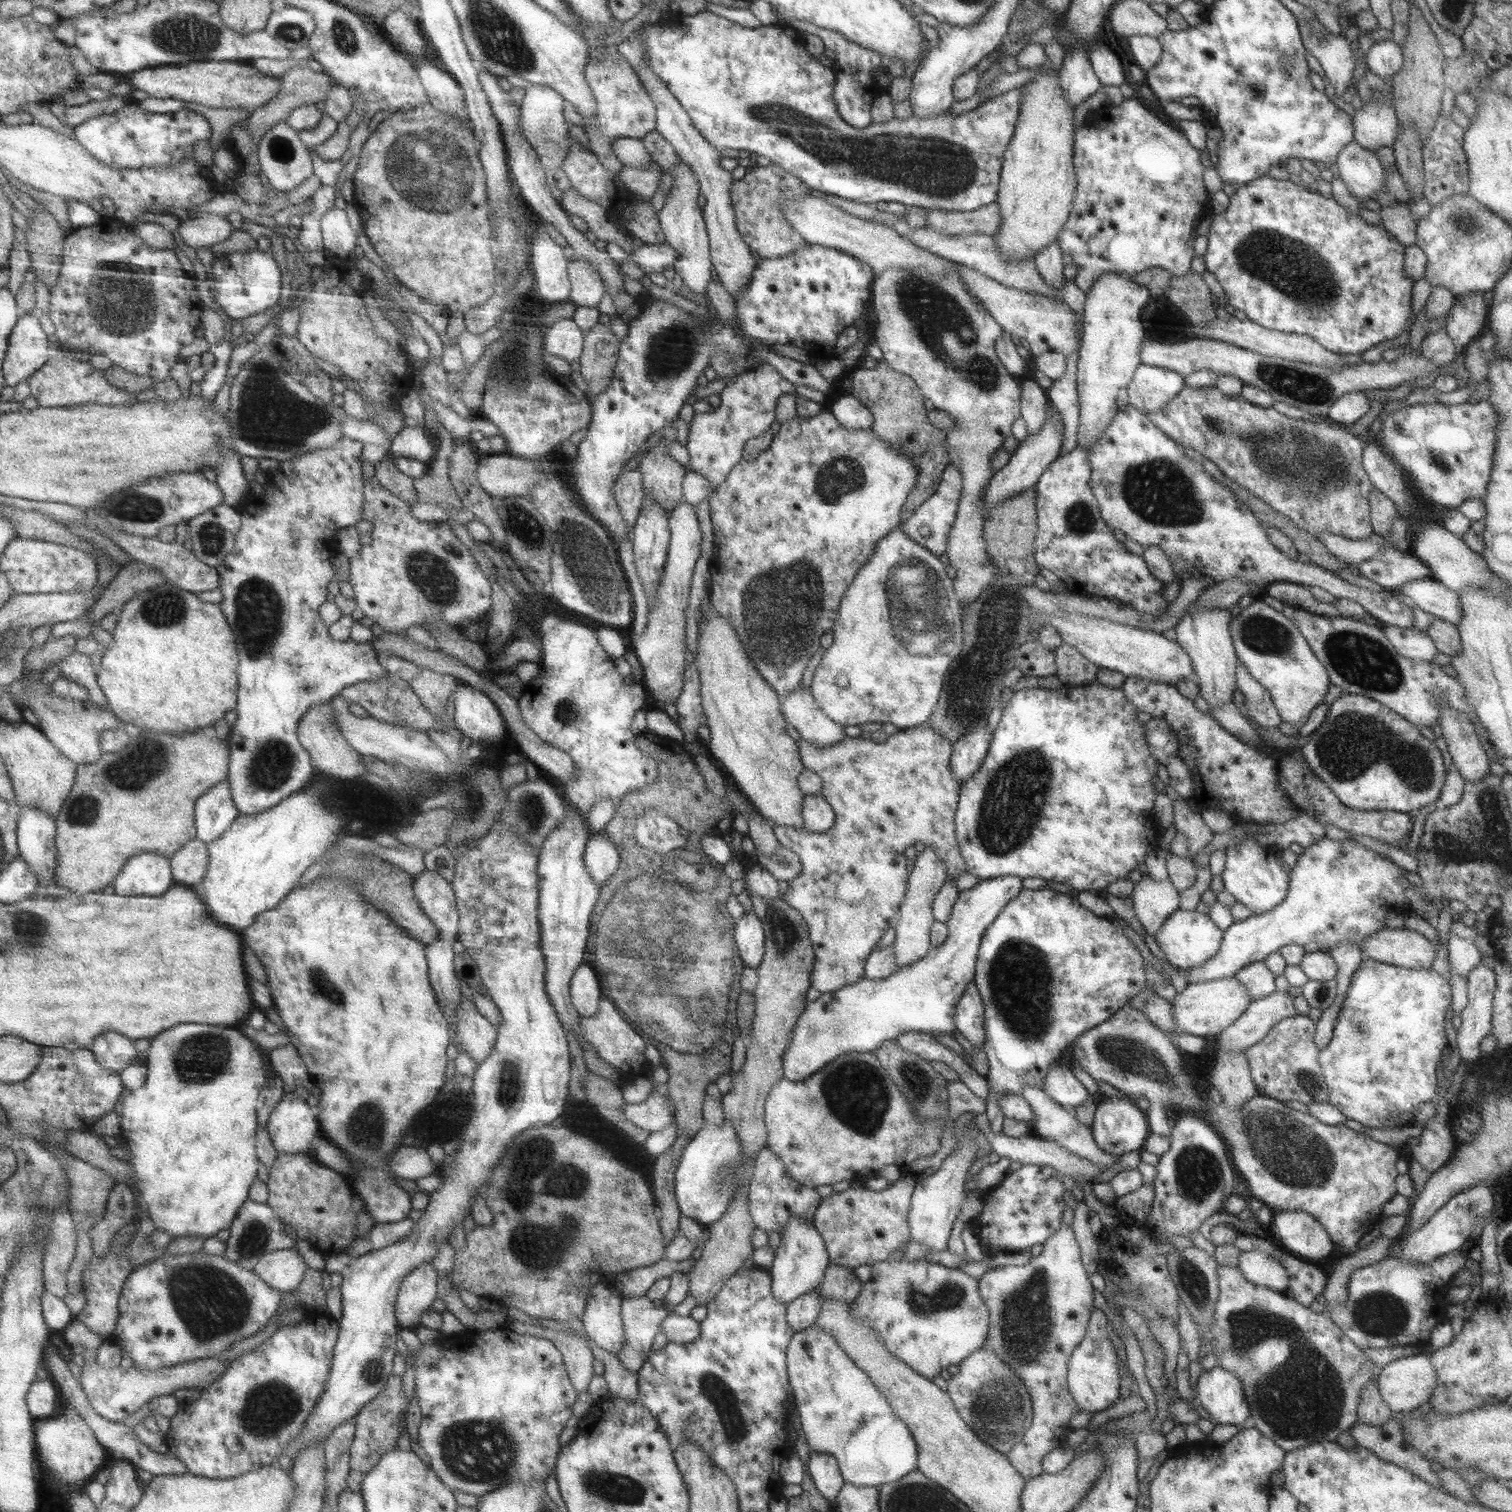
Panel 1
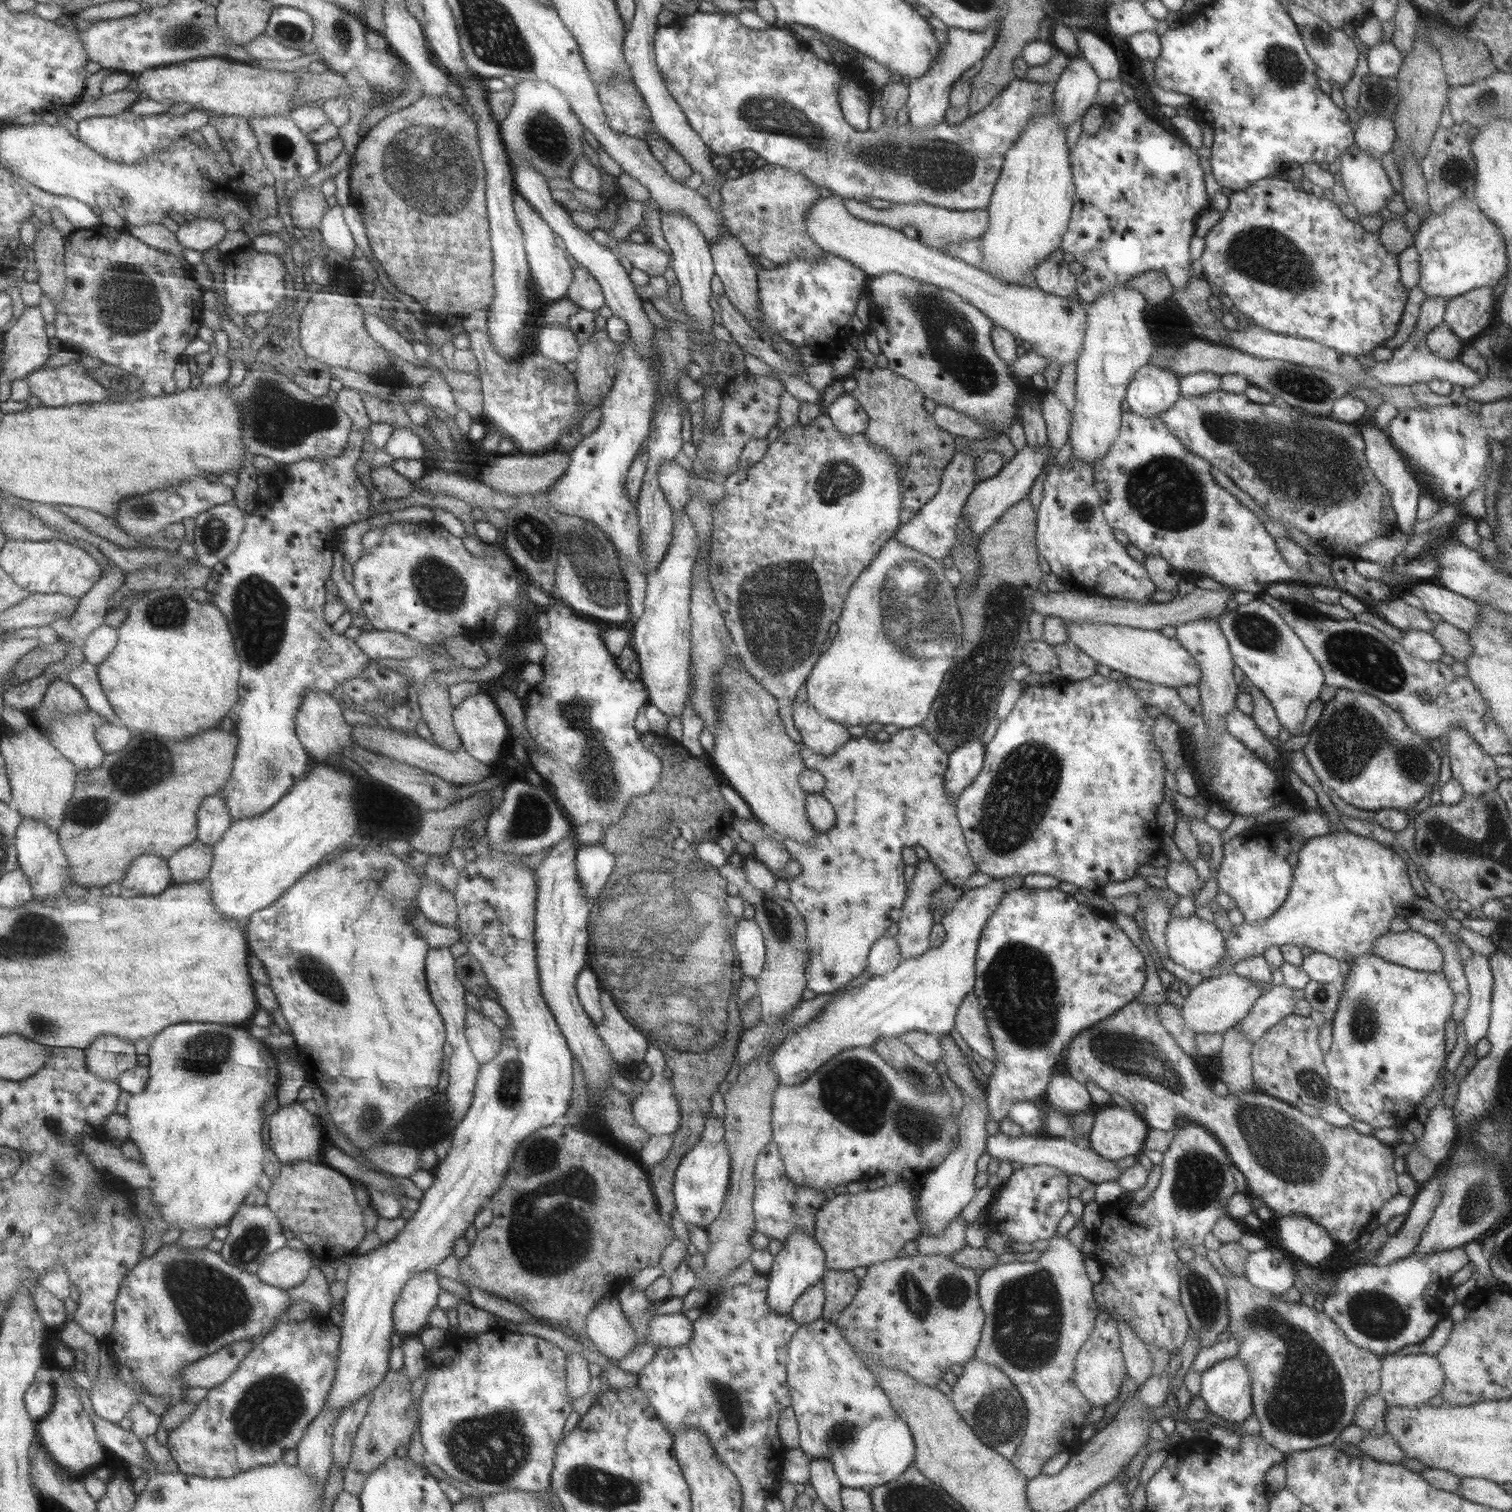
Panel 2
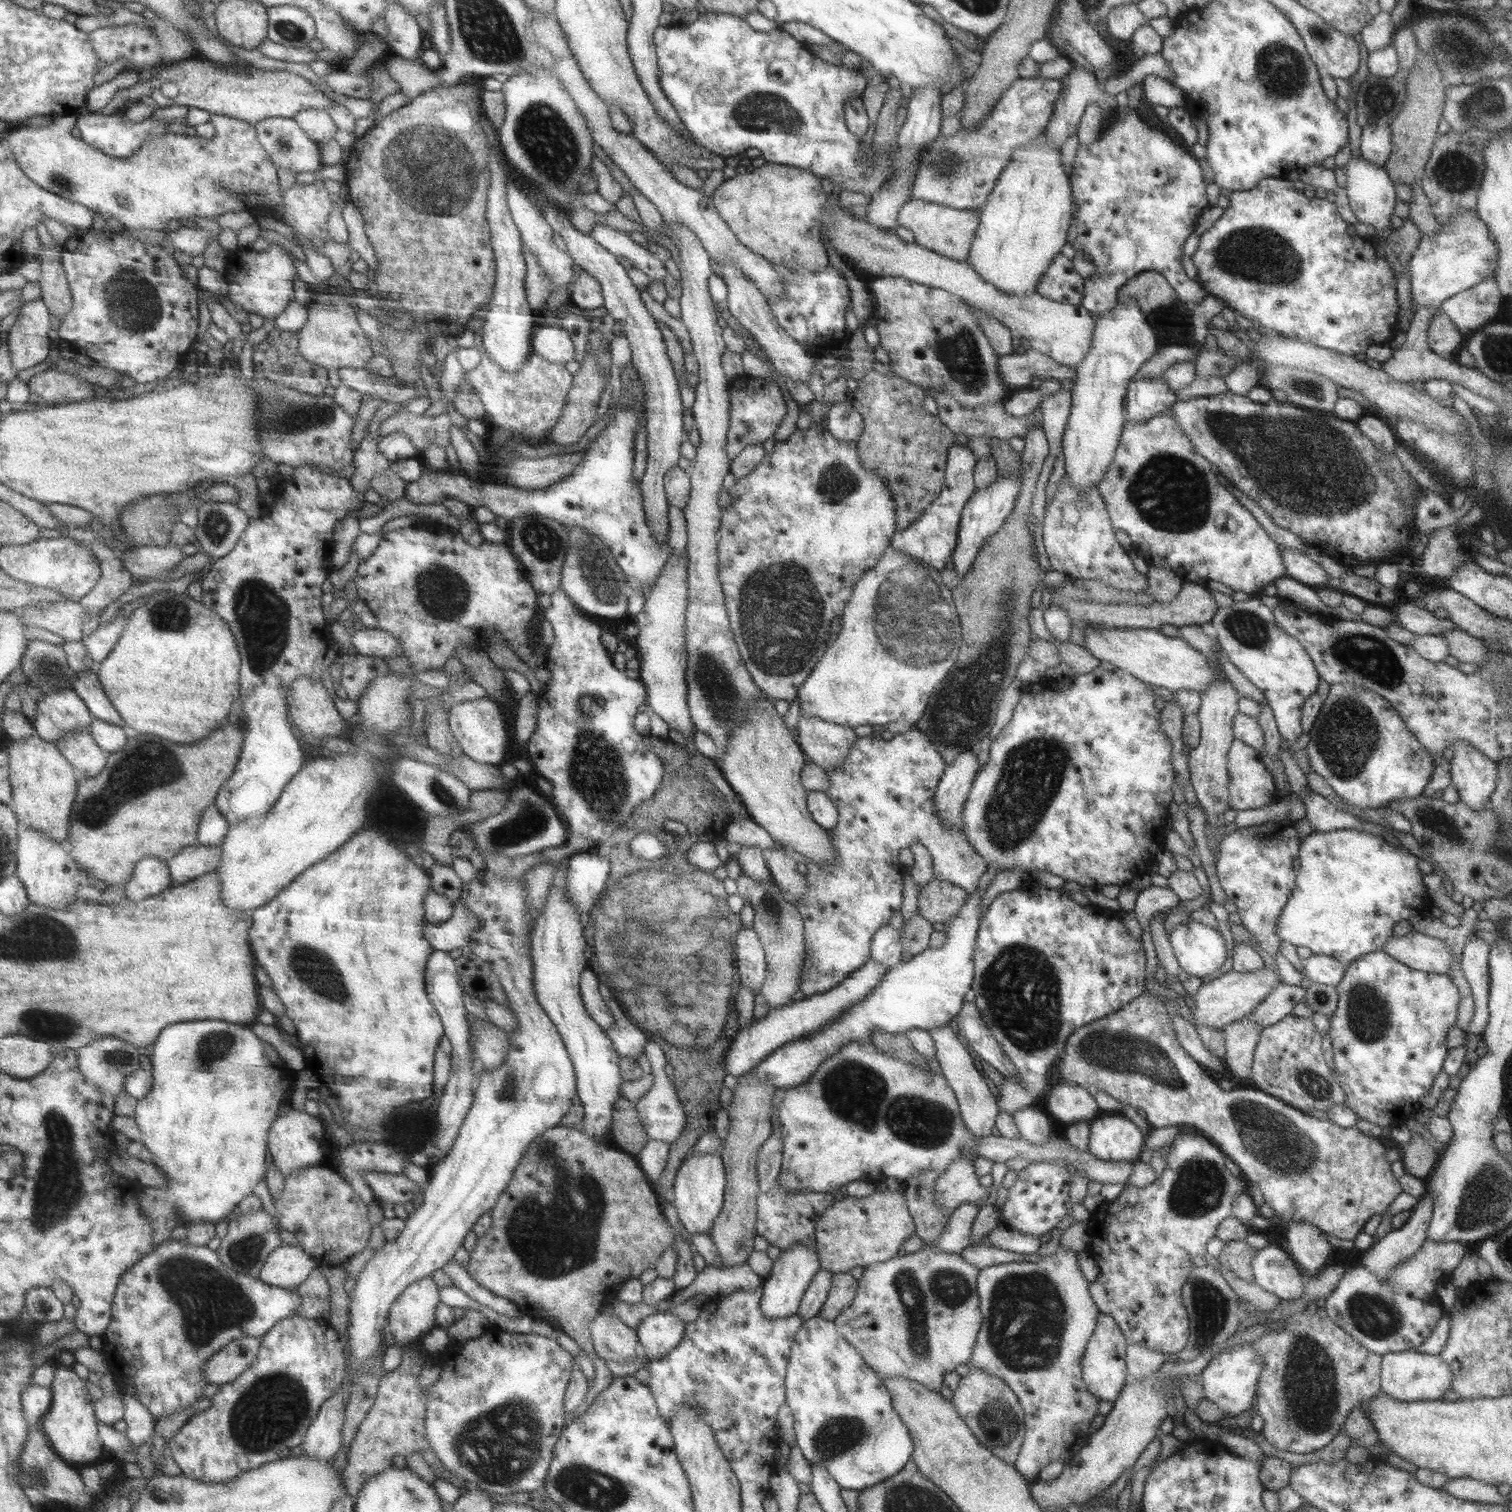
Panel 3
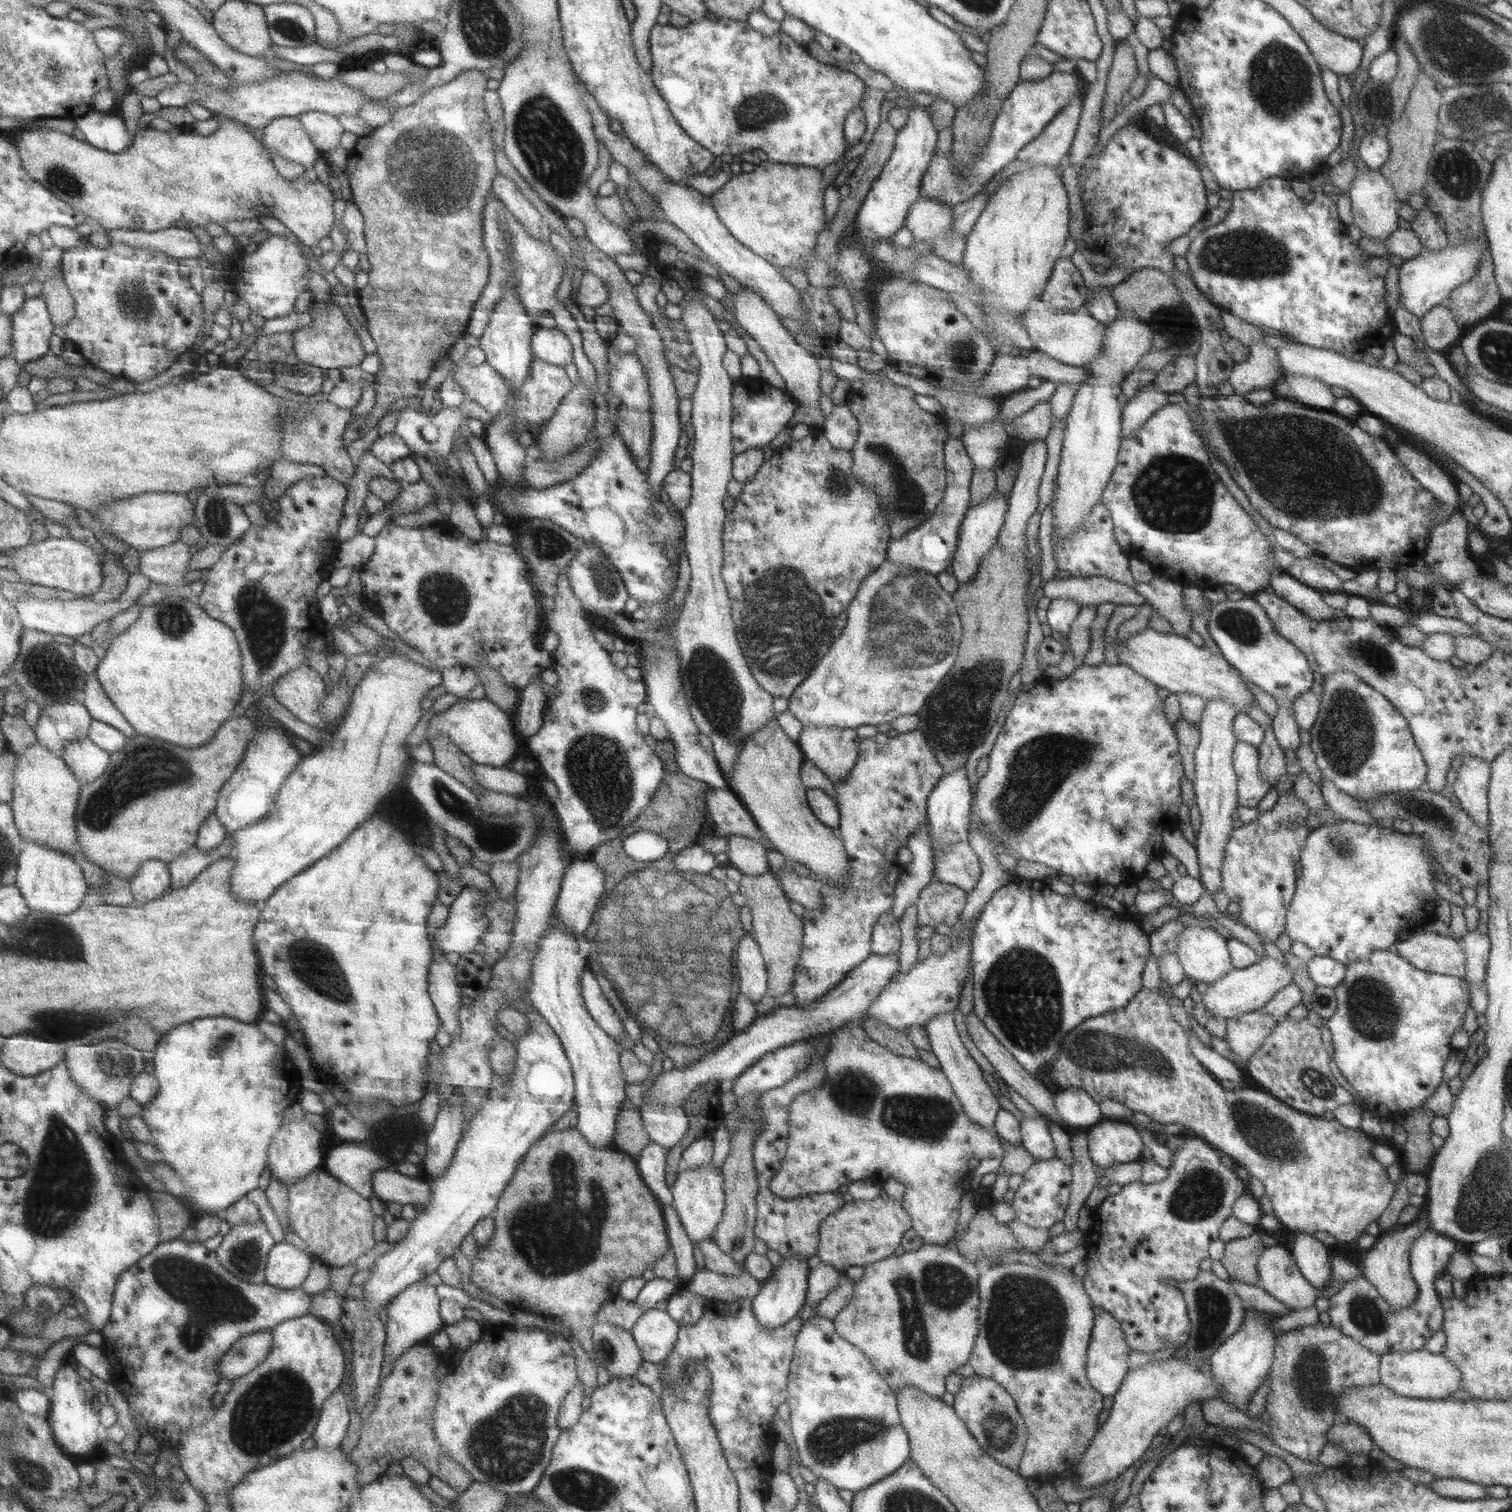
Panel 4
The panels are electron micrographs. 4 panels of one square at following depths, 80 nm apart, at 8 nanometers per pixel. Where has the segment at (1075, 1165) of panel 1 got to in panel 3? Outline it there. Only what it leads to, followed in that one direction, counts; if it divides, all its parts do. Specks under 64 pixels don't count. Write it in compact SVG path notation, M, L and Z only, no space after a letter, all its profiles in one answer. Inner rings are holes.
M871 1039L847 1042L836 1054L822 1061L810 1081L787 1088L777 1111L783 1144L782 1170L778 1176L778 1185L784 1193L832 1193L857 1180L870 1181L881 1186L888 1178L895 1178L906 1191L905 1203L915 1222L915 1234L925 1244L940 1238L951 1217L936 1202L934 1183L938 1174L942 1174L963 1156L965 1149L970 1149L978 1153L978 1157L988 1158L994 1163L1006 1163L1010 1158L1022 1156L1030 1160L1030 1163L1054 1162L1064 1166L1071 1165L1078 1171L1084 1171L1090 1180L1102 1184L1126 1186L1135 1169L1135 1162L1132 1161L1106 1161L1094 1157L1088 1149L1078 1151L1064 1136L1060 1143L1053 1138L1046 1145L1040 1146L1026 1143L1022 1137L1010 1139L990 1135L977 1139L962 1124L959 1102L945 1075L894 1058L881 1051Z

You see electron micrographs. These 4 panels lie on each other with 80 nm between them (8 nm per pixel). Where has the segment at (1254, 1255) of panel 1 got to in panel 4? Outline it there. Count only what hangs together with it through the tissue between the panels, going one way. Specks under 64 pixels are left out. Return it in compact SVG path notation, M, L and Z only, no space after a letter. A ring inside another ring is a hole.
M1281 1244L1272 1245L1264 1250L1258 1257L1259 1286L1264 1288L1268 1294L1283 1302L1292 1310L1302 1310L1308 1306L1314 1306L1317 1299L1316 1289L1302 1276L1290 1251L1283 1248Z

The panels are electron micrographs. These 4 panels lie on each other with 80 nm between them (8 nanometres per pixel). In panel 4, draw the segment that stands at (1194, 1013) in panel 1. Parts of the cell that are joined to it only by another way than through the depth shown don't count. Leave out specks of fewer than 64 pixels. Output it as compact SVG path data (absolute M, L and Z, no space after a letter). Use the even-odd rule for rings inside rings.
M1264 957L1256 961L1253 965L1247 966L1243 969L1232 969L1226 976L1223 976L1220 980L1217 980L1214 984L1208 985L1207 991L1202 994L1203 1002L1207 1011L1211 1015L1216 1015L1228 1020L1229 1018L1239 1017L1244 1013L1249 1013L1258 1009L1262 1009L1266 1006L1272 998L1280 992L1285 986L1292 984L1293 972L1283 962L1276 960L1272 957Z

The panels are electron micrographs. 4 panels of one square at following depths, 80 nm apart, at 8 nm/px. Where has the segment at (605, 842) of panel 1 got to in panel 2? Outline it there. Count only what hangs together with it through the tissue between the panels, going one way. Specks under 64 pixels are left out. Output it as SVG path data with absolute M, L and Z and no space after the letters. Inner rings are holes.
M603 843L590 844L582 846L576 851L576 870L577 877L581 887L585 890L585 896L589 900L597 898L598 894L605 888L606 882L608 882L609 876L615 869L615 855L608 852L604 847Z

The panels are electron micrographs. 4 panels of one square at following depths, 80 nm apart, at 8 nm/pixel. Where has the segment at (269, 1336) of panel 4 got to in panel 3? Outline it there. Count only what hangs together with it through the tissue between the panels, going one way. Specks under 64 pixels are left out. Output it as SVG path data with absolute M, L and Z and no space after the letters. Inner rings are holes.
M240 1337L213 1356L203 1368L209 1384L221 1384L238 1380L259 1357L263 1337Z

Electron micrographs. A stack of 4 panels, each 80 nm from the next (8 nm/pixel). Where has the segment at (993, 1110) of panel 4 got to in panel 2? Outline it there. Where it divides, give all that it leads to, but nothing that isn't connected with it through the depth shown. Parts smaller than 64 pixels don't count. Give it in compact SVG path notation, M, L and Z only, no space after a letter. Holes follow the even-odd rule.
M950 1033L938 1036L943 1048L941 1058L946 1065L950 1080L962 1091L969 1100L956 1117L959 1122L960 1142L954 1146L954 1150L937 1168L928 1174L921 1190L914 1191L915 1200L919 1204L919 1212L916 1216L921 1224L921 1234L929 1237L938 1236L953 1218L960 1215L962 1209L976 1196L976 1163L986 1153L986 1140L989 1137L986 1132L986 1123L990 1120L990 1109L987 1103L987 1090L983 1091L978 1079L970 1069L968 1060Z

